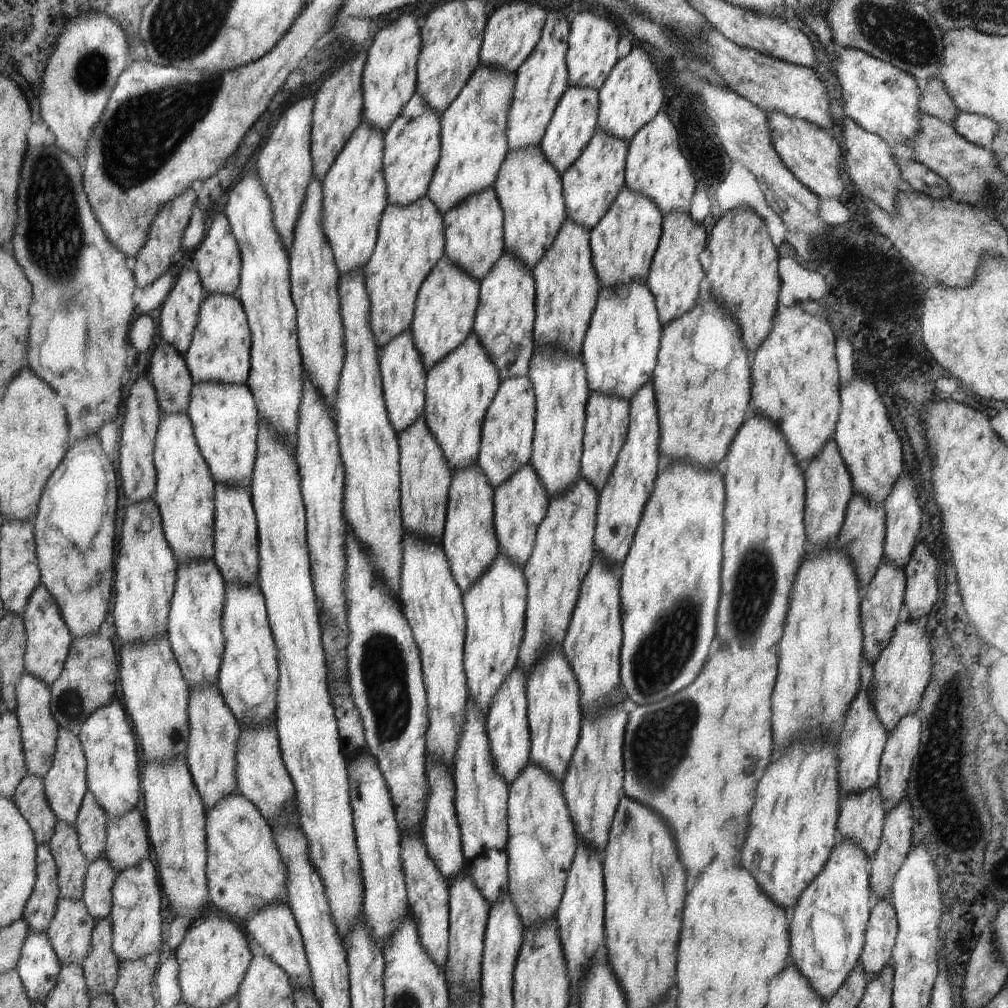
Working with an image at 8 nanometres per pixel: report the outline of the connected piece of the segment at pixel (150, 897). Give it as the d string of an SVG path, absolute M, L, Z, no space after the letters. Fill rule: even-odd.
M151 859L140 862L137 866L128 868L118 874L114 882L114 904L110 919L114 924L114 953L120 962L136 961L157 952L163 944L163 893L161 892L161 878L157 878L157 868Z

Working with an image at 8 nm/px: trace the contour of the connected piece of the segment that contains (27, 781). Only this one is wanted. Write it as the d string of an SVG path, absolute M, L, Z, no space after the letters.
M28 774L18 786L13 800L34 830L38 844L49 844L57 830L59 820L50 807L45 780Z

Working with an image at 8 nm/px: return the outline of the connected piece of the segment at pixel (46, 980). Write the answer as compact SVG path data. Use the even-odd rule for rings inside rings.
M48 933L28 935L18 971L33 1006L46 1006L52 990L58 985L62 965Z

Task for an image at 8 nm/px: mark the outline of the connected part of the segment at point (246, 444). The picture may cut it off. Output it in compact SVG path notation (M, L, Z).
M195 383L188 410L202 455L216 484L252 488L258 457L260 416L254 394L247 384Z

